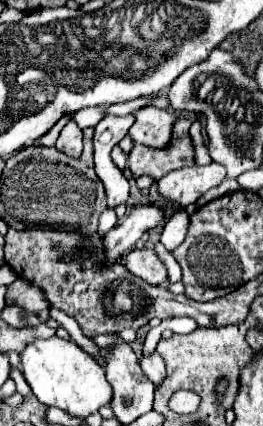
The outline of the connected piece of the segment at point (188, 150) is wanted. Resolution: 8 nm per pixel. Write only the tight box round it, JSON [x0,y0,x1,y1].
[128,117,196,181]

